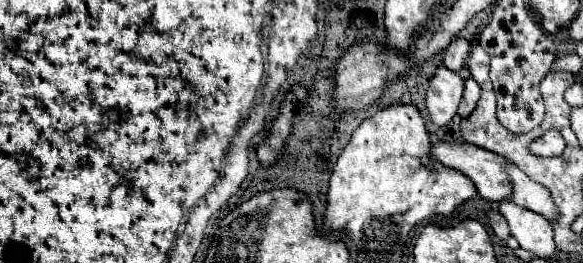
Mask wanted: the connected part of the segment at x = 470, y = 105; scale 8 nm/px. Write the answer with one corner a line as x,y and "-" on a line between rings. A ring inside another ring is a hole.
470,77
470,79
466,79
464,99
462,99
460,107
458,107
458,115
460,115
462,119
470,117
470,113
474,111
474,107
476,107
476,105
478,105
478,101
480,101
480,95
482,95
482,89
478,87
478,83
476,83
472,77

